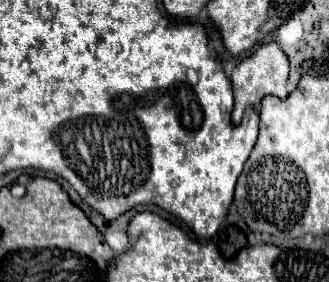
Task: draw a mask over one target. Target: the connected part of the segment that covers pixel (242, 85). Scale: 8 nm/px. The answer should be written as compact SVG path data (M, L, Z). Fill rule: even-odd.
M276 42L270 44L262 44L252 56L246 56L240 64L236 64L234 72L232 72L232 90L234 90L234 112L232 112L232 122L238 124L242 120L242 114L248 106L258 106L258 102L266 96L266 94L274 94L280 100L284 100L288 96L286 90L286 80L288 80L288 56L280 50L280 46Z

